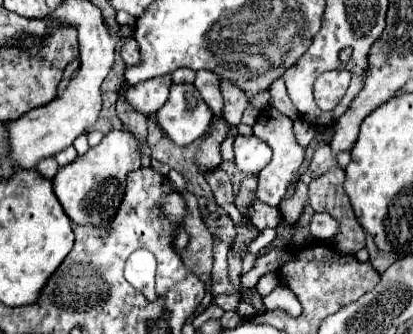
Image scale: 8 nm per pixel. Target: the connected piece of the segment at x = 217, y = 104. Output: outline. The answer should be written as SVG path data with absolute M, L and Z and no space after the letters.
M196 71L194 85L200 91L202 99L206 101L206 105L212 109L212 113L220 113L224 105L220 93L220 79L216 79L216 75L212 75L210 71Z

